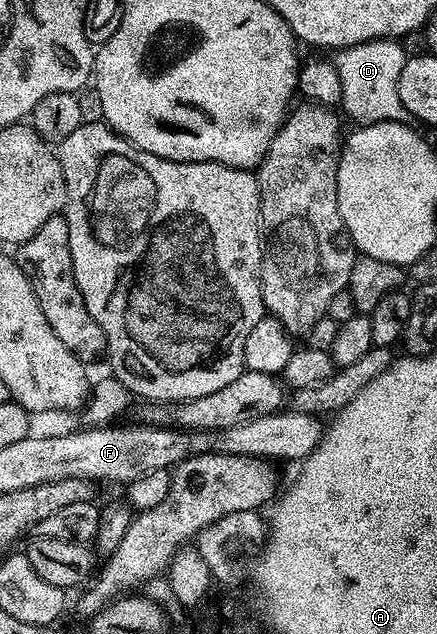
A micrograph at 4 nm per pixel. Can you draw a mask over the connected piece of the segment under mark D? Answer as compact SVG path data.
M374 39L359 45L340 48L333 59L333 66L341 83L340 106L346 115L364 126L383 121L408 124L412 116L401 103L399 81L401 69L407 60L407 52L398 40Z

